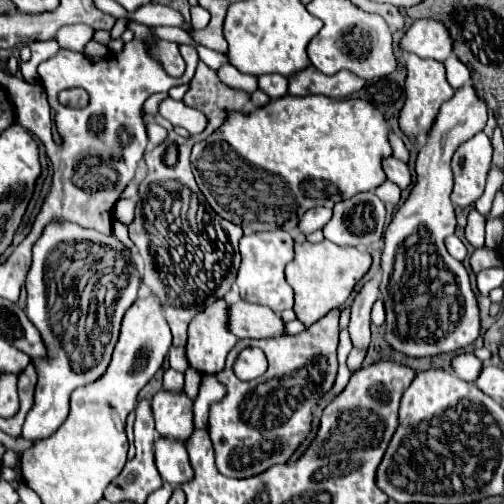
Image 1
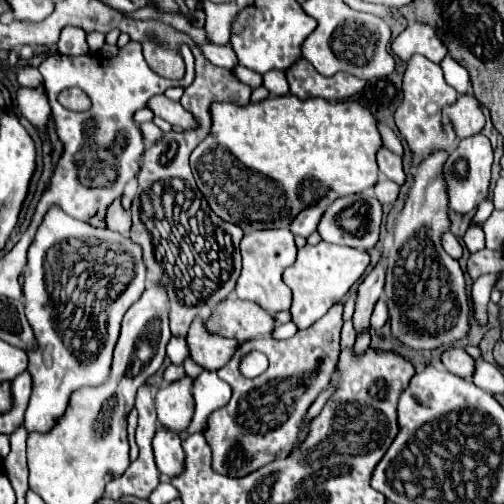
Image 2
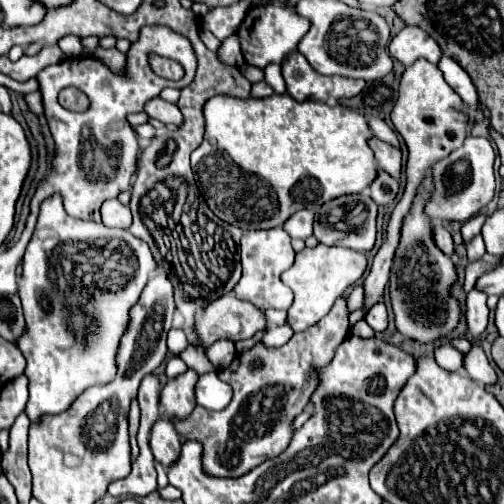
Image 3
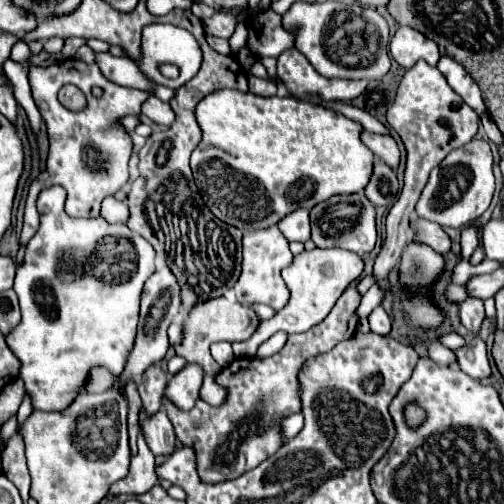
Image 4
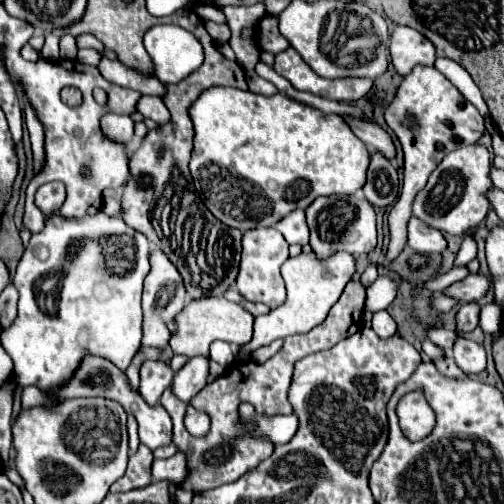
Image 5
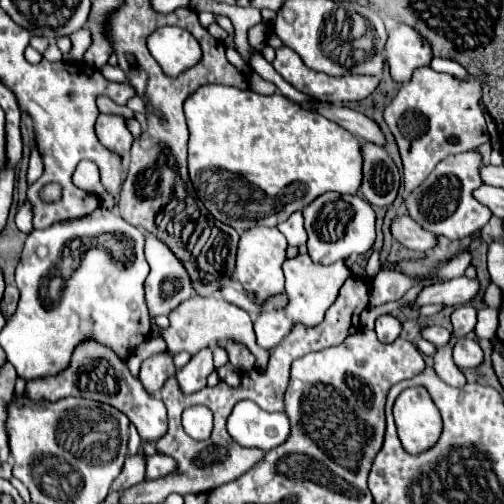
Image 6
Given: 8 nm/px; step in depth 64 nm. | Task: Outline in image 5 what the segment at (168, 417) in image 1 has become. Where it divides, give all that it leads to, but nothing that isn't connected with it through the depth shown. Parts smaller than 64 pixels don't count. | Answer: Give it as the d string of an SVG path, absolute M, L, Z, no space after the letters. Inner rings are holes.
M196 356L188 360L188 364L182 370L176 372L172 390L180 400L190 400L206 386L206 378L208 378L208 360L204 360L204 356Z

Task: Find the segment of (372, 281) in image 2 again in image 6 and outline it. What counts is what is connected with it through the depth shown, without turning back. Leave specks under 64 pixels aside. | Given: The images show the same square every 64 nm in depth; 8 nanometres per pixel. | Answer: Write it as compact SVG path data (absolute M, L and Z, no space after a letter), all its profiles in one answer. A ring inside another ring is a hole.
M426 66L418 68L412 80L404 84L396 98L386 106L384 120L394 134L402 156L404 184L408 192L420 186L424 176L428 176L444 158L476 150L490 140L480 108L484 82L486 78L472 74L468 74L468 80L456 80L456 76L438 74Z

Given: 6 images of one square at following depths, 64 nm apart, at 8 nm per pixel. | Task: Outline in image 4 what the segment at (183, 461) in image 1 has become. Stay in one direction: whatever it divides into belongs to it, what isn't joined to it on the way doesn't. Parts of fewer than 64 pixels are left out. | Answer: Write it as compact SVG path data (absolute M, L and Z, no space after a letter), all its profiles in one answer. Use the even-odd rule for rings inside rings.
M144 406L140 408L140 428L144 432L144 440L148 448L158 456L158 454L172 454L176 446L176 436L170 418L166 412L156 412L156 416L148 416L144 412Z

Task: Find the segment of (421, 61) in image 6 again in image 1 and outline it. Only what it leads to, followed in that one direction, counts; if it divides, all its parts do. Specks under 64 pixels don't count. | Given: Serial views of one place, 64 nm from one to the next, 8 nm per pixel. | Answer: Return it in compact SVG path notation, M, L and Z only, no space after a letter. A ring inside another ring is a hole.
M416 20L400 40L404 54L412 52L422 58L434 58L444 62L452 54L452 40L448 30L436 20Z

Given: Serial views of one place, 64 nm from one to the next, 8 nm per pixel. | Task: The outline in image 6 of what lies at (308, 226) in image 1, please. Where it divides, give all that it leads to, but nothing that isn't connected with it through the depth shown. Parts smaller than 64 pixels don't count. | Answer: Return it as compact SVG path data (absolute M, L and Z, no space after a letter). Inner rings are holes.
M294 212L286 222L278 226L278 230L286 236L290 246L302 246L306 242L306 230L302 226L302 214Z

